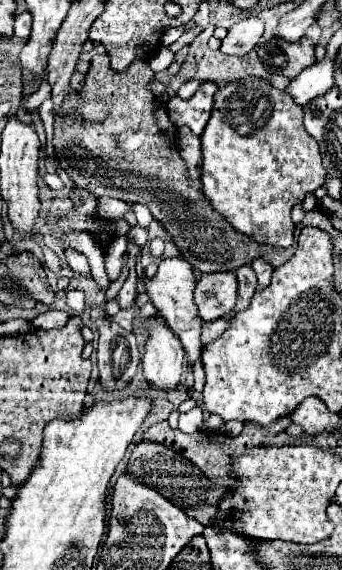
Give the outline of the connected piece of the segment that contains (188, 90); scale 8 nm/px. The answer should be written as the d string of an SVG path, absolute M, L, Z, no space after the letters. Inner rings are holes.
M191 80L191 82L185 82L185 84L179 88L177 96L179 96L181 100L189 100L189 98L195 94L195 90L197 90L197 88L199 88L205 81L209 80Z

